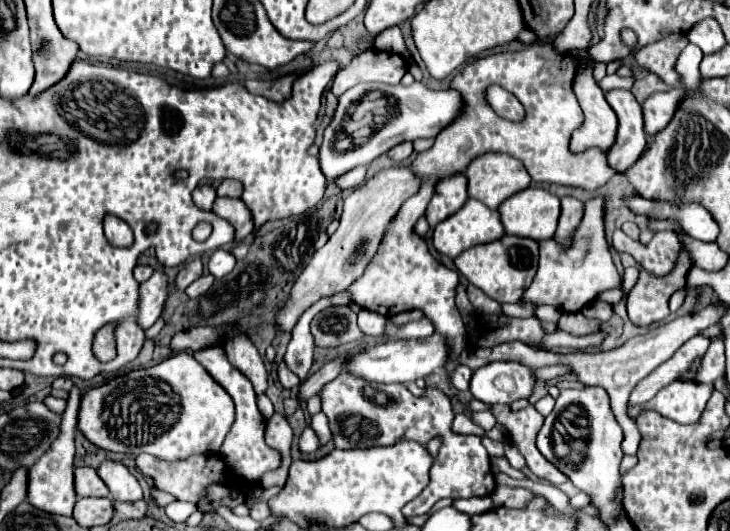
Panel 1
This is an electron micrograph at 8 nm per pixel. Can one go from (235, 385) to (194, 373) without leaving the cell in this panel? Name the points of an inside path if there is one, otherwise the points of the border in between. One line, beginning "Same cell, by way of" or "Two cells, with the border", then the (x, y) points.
Two cells, with the border (194, 356), (195, 360), (215, 379), (215, 382), (218, 382), (231, 395), (234, 402), (235, 421), (221, 446), (220, 453)

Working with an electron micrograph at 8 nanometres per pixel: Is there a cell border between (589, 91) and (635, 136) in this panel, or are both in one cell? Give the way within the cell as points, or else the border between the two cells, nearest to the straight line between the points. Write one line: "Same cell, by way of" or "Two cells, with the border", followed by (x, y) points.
Two cells, with the border (605, 95), (609, 106), (617, 115), (618, 122), (615, 143), (606, 153)

